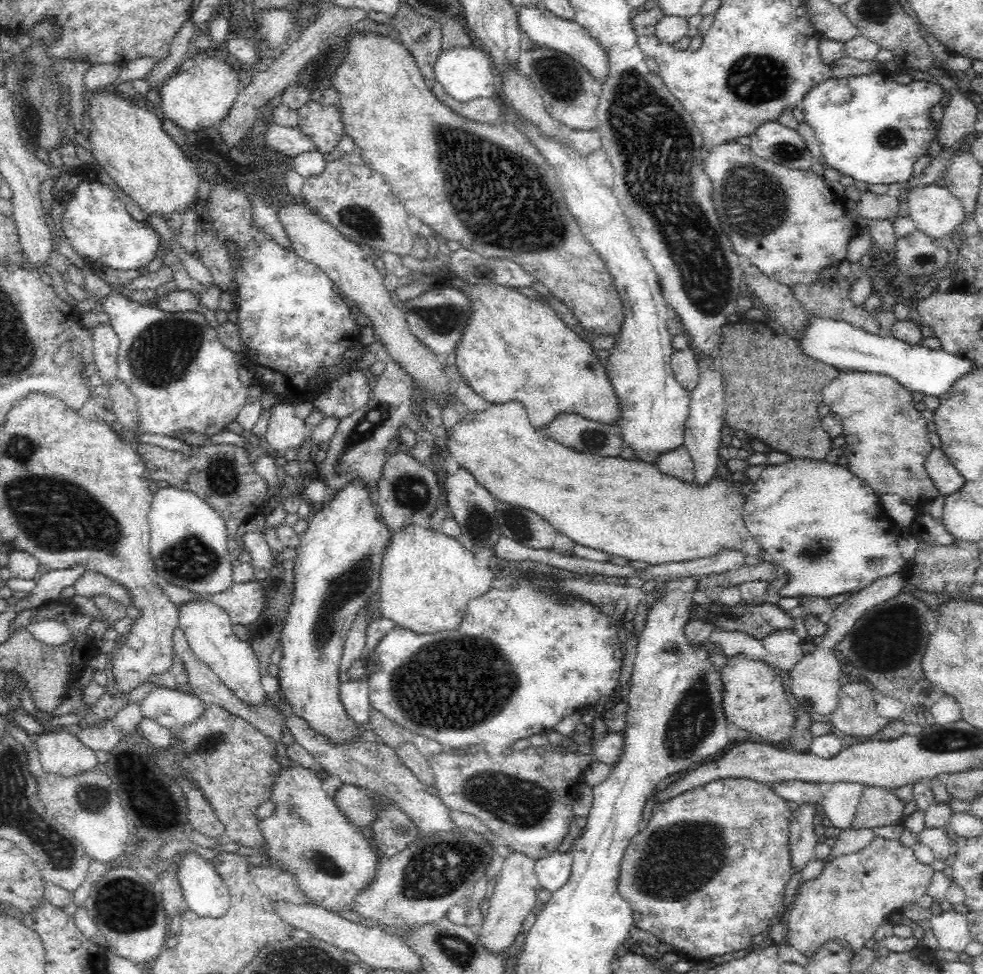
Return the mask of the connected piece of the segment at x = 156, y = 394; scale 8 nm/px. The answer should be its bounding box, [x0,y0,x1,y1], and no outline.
[103,294,247,439]

